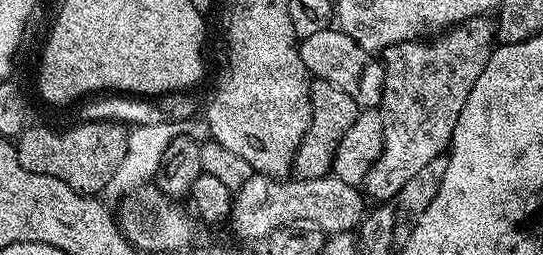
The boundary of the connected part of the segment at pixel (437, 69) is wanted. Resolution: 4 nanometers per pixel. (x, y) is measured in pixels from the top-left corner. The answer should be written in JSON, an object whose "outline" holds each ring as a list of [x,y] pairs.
{"outline":[[[474,16],[472,20],[465,20],[462,24],[454,24],[444,34],[434,35],[432,38],[408,40],[386,48],[383,53],[385,77],[383,78],[383,94],[379,111],[383,118],[383,150],[376,162],[369,167],[365,175],[363,192],[370,201],[384,202],[403,186],[427,162],[442,155],[453,143],[453,131],[459,122],[459,114],[465,111],[467,94],[473,93],[475,78],[487,66],[495,47],[495,24],[485,16]]]}

